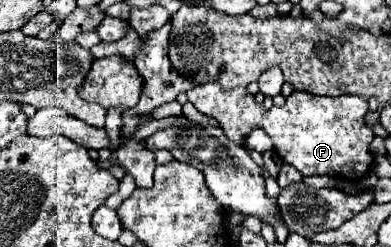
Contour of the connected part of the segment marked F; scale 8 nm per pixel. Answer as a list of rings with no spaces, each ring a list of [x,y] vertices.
[[[210,82],[188,90],[188,100],[198,112],[218,120],[226,138],[240,146],[246,142],[252,130],[262,128],[274,142],[274,154],[292,164],[302,176],[328,174],[346,180],[360,180],[372,168],[374,156],[370,152],[370,142],[374,140],[374,132],[364,122],[368,112],[368,102],[364,98],[314,96],[294,90],[286,98],[284,106],[272,106],[266,110],[246,88],[226,90],[220,84]]]

